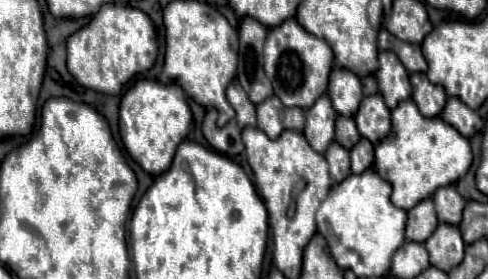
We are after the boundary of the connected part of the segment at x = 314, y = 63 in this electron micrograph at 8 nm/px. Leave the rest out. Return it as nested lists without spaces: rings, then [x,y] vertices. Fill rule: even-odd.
[[[287,19],[267,33],[265,41],[265,73],[273,85],[275,95],[287,107],[309,109],[317,97],[327,91],[329,73],[333,67],[333,51],[327,41],[305,33],[295,19]]]

